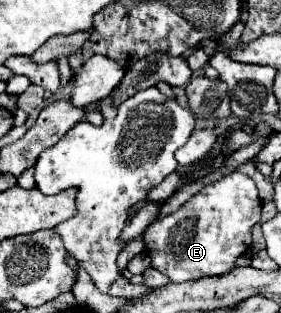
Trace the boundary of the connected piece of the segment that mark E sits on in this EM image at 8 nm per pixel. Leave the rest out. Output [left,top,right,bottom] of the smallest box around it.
[146,173,262,283]

